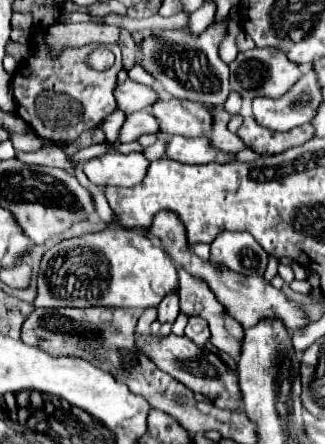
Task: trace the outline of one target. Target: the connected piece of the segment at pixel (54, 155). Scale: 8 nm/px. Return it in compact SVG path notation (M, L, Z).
M51 144L47 148L41 148L37 152L21 152L21 154L17 154L17 158L25 164L51 166L51 168L61 168L61 170L67 170L67 172L73 172L79 166L79 162L67 158L65 152L55 144Z

